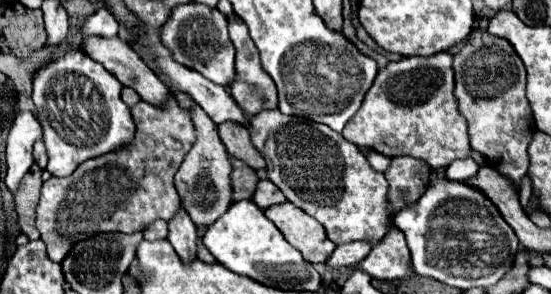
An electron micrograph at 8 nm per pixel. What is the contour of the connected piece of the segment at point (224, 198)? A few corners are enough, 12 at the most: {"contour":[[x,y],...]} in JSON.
{"contour":[[191,106],[197,140],[175,174],[181,204],[209,226],[231,204],[231,164],[213,120]]}

